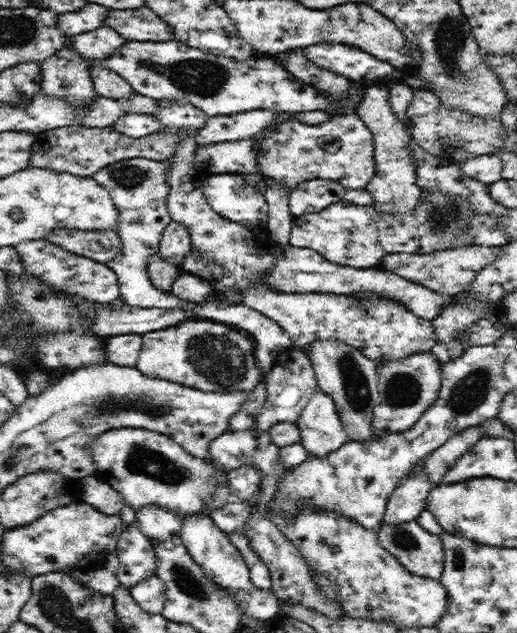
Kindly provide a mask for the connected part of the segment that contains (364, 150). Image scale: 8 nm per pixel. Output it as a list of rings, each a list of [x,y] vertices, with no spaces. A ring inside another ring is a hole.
[[[355,112],[331,114],[323,124],[318,126],[305,126],[304,124],[286,125],[278,134],[272,134],[272,138],[266,140],[265,149],[259,156],[264,178],[276,179],[285,183],[290,188],[307,179],[324,178],[340,182],[346,189],[364,188],[372,181],[376,174],[375,160],[375,136],[365,122]]]

